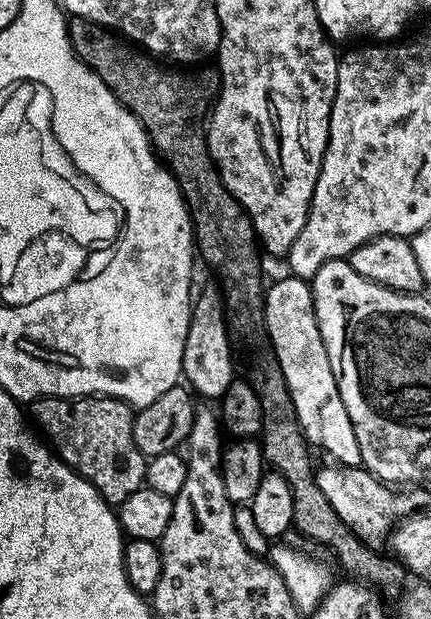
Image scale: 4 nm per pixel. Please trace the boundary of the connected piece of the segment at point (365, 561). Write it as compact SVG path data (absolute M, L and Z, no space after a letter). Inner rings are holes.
M69 17L67 23L72 51L84 61L84 65L92 67L102 84L106 84L112 95L143 124L153 151L180 185L194 227L195 249L220 277L218 285L224 298L224 319L232 361L239 377L253 389L261 405L258 441L263 459L288 481L292 489L295 531L312 542L332 546L337 564L348 573L345 575L349 579L371 584L387 601L399 599L407 583L407 567L399 559L388 554L382 556L383 553L356 538L315 483L313 451L298 424L294 400L266 324L266 281L260 267L262 247L252 226L252 218L226 188L208 147L206 119L220 92L219 69L173 68L125 40L119 33L90 20Z

